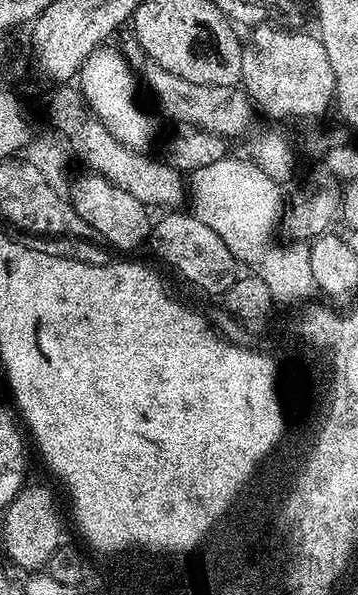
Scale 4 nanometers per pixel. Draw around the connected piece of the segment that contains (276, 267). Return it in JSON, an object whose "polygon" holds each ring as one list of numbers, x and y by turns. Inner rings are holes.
{"polygon":[[248,157,221,158,199,167,189,176,189,188,191,203,193,202,192,213,229,246,230,252,242,267,247,266,252,275,267,284,274,297,299,298,307,295,311,288,314,289,315,270,311,268,310,251,301,244,288,244,289,246,283,247,272,242,270,234,273,228,275,230,280,225,285,213,285,203,283,204,283,198,279,194,281,188]]}

